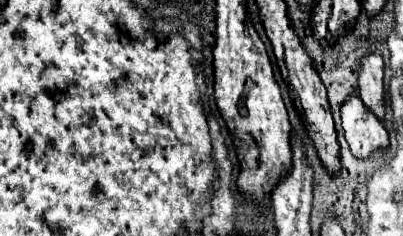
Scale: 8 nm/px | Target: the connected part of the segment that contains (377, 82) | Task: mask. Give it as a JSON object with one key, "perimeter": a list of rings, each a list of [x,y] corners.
{"perimeter":[[[370,54],[362,60],[358,84],[360,84],[360,100],[368,104],[372,114],[384,120],[386,92],[384,92],[384,62],[380,54]]]}

